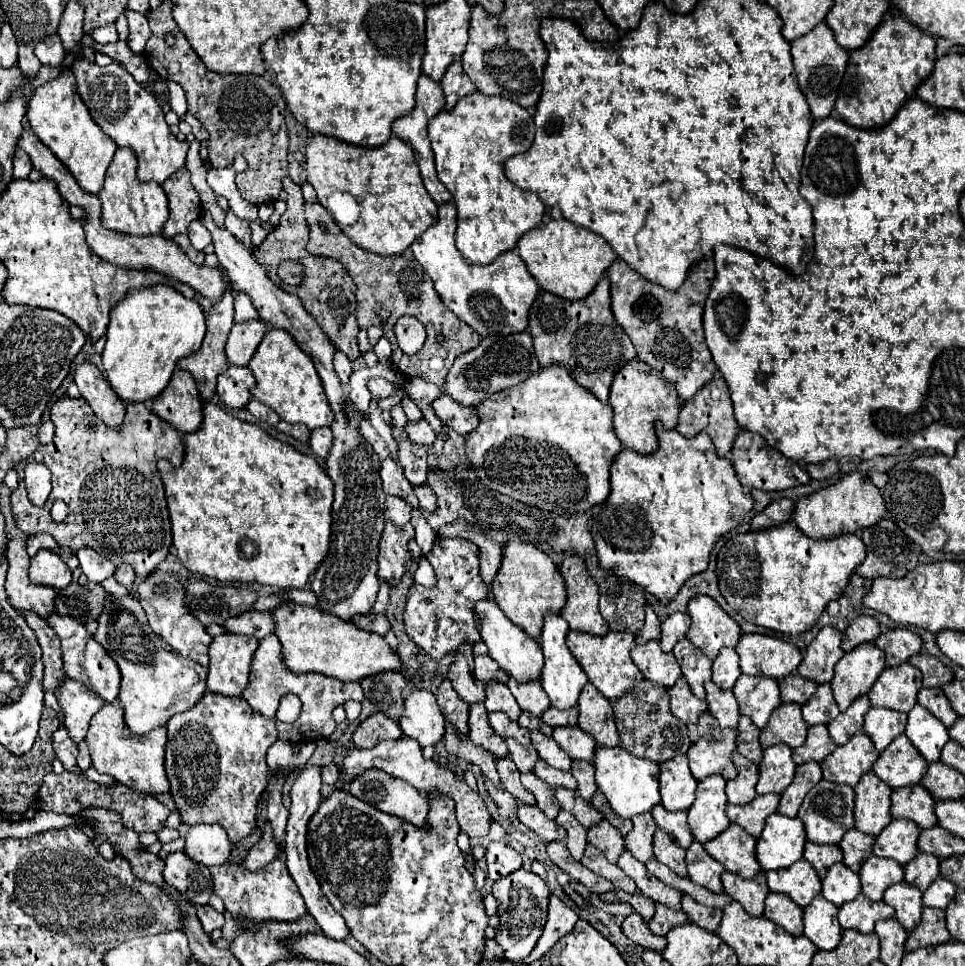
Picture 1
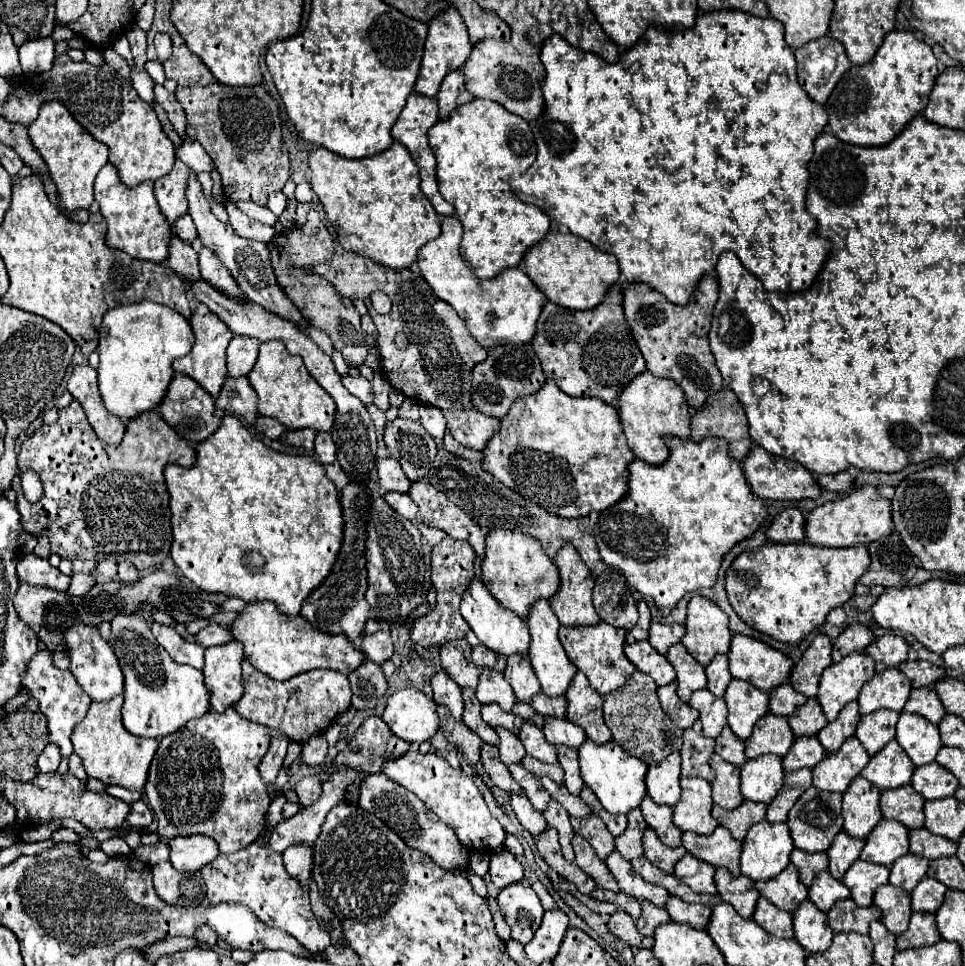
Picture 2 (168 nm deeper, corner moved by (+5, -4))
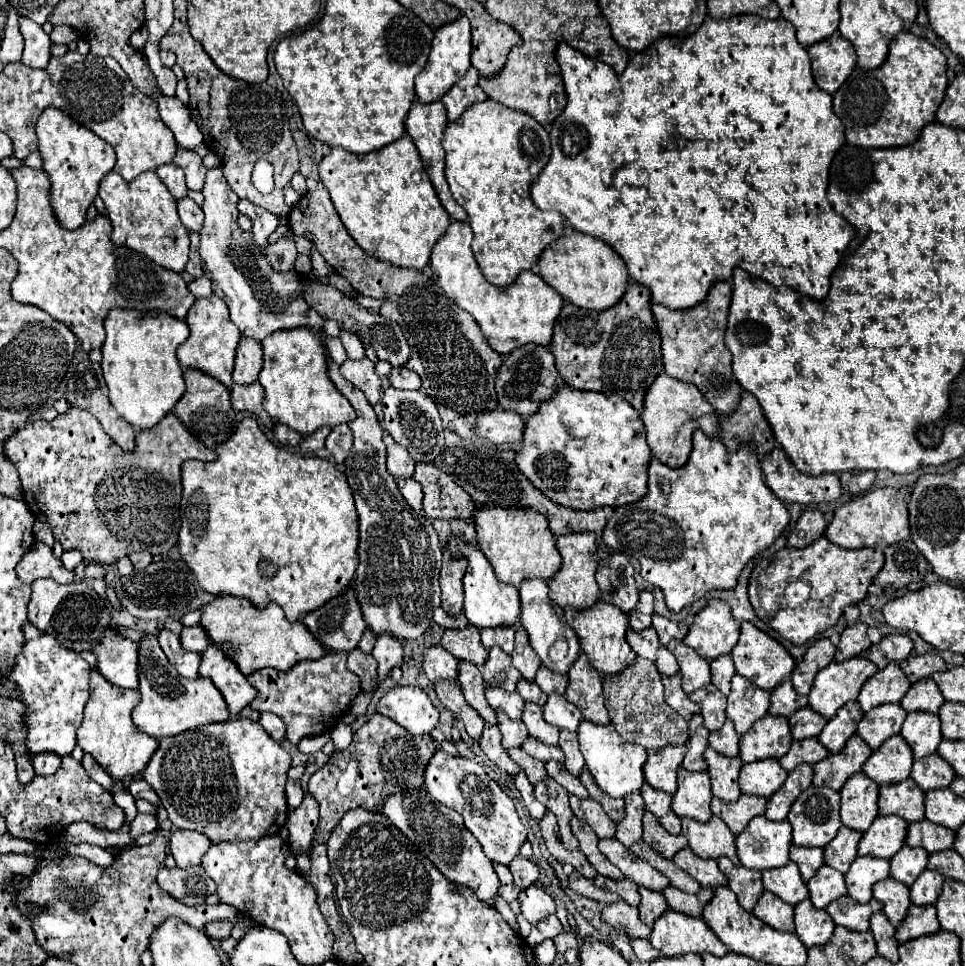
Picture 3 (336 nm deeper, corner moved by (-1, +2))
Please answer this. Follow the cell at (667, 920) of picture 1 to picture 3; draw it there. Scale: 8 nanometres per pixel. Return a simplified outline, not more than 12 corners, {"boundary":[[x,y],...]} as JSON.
{"boundary":[[639,887],[641,921],[653,921],[669,909],[659,891]]}

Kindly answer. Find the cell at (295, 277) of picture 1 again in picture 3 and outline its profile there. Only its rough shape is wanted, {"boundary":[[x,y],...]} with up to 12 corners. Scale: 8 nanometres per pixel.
{"boundary":[[321,185],[293,235],[357,293],[383,299],[405,367],[461,415],[497,407],[503,355],[423,271],[359,249]]}

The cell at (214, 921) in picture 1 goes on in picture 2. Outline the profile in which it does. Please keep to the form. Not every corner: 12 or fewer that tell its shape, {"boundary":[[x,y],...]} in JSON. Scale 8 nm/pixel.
{"boundary":[[205,925],[197,929],[195,937],[201,943],[215,945],[217,933]]}

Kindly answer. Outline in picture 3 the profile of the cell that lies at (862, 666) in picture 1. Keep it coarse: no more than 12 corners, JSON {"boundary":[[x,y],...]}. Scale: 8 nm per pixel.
{"boundary":[[867,657],[831,661],[813,681],[809,707],[831,719],[857,699],[877,667]]}

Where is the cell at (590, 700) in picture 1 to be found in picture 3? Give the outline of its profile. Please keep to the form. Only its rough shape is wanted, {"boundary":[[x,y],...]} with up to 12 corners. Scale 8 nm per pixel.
{"boundary":[[583,651],[567,677],[565,699],[587,721],[607,725],[601,675]]}

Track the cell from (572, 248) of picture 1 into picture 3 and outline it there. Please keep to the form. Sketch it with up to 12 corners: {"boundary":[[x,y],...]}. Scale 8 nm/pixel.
{"boundary":[[577,231],[541,253],[539,275],[567,303],[617,305],[629,283],[607,243]]}

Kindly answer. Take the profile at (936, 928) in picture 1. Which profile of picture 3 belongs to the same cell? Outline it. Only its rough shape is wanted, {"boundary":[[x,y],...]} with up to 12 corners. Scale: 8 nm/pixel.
{"boundary":[[911,905],[895,939],[937,933],[935,905]]}

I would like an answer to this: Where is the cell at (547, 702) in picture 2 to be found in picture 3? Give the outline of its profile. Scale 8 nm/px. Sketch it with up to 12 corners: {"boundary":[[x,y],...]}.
{"boundary":[[541,667],[535,683],[545,695],[563,695],[567,689],[565,673],[551,673]]}

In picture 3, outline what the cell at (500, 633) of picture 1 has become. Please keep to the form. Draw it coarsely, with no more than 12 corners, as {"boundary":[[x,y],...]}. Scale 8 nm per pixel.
{"boundary":[[447,535],[451,557],[467,559],[463,613],[475,627],[519,623],[521,601],[481,549]]}

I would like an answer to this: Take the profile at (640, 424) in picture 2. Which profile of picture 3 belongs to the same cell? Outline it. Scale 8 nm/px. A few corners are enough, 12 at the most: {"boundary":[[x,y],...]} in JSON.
{"boundary":[[657,377],[641,417],[653,457],[687,463],[721,415],[695,385]]}

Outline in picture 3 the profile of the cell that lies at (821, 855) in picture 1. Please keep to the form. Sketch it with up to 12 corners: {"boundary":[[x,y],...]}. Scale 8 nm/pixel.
{"boundary":[[791,845],[803,881],[823,865],[823,849]]}

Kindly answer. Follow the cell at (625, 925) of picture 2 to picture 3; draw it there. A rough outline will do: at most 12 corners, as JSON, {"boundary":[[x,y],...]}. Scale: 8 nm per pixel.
{"boundary":[[607,903],[601,919],[629,937],[649,939],[637,907]]}

